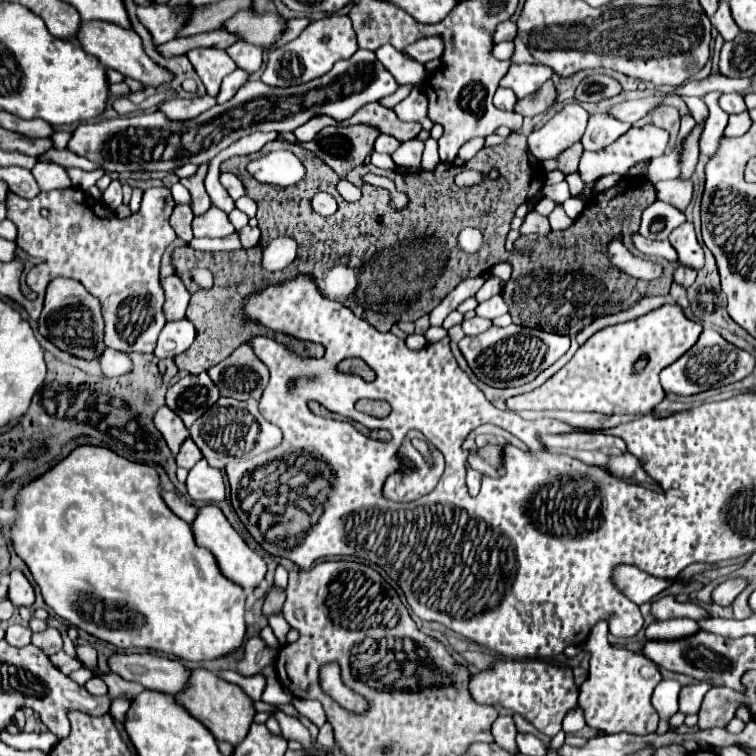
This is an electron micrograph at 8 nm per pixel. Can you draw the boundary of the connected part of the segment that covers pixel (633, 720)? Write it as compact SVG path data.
M599 621L591 629L591 635L585 645L587 651L591 653L591 659L587 679L579 687L578 704L585 711L586 725L607 735L655 733L659 715L651 705L651 695L655 685L661 681L659 667L653 661L647 661L647 657L643 657L641 653L633 653L619 647L611 649L607 633L609 633L607 621Z

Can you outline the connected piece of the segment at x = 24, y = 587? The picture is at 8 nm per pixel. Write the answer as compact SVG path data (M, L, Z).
M15 569L11 571L11 583L9 583L9 601L15 605L15 607L31 607L35 603L35 591L33 591L33 585L27 581L27 577Z

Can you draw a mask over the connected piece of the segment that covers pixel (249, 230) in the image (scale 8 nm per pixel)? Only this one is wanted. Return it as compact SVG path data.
M243 227L241 231L239 231L239 235L241 235L241 243L243 243L243 247L245 249L249 249L249 247L255 247L257 243L259 243L259 239L261 239L261 231L259 231L259 227Z

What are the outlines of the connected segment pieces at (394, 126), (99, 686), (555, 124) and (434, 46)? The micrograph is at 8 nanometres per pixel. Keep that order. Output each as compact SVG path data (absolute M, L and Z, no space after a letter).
M371 103L371 105L365 105L363 109L359 109L359 113L353 117L353 119L347 119L343 125L369 125L369 127L375 127L379 129L379 133L387 133L387 135L393 135L397 137L399 141L407 141L407 139L415 139L417 133L421 131L421 125L419 123L403 123L399 121L391 109L385 109L381 107L379 103Z
M93 676L84 686L92 695L106 695L108 693L107 685L102 679L97 676Z
M565 105L541 129L529 135L529 151L539 161L555 159L561 151L565 151L583 137L587 121L589 113L581 105Z
M427 37L415 45L405 47L403 52L412 56L415 61L425 64L433 59L439 59L441 41L439 41L439 37Z

